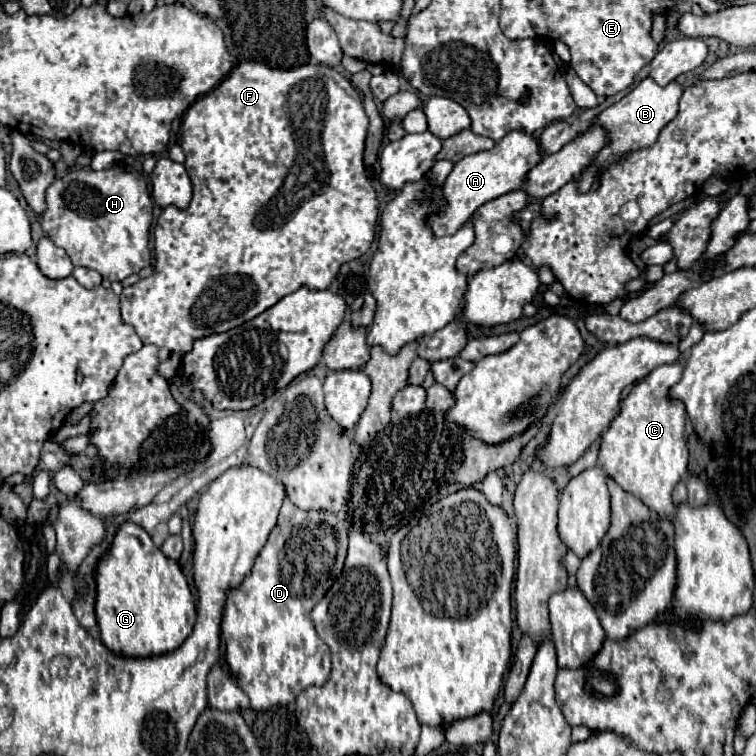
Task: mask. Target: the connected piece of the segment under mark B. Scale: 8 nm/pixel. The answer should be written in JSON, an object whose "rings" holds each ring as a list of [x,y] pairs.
{"rings":[[[653,78],[641,80],[621,102],[609,106],[597,116],[597,124],[607,128],[609,132],[609,144],[593,158],[593,162],[579,174],[579,190],[589,192],[597,186],[597,172],[607,168],[611,162],[615,162],[619,156],[631,150],[639,150],[645,146],[651,146],[657,142],[659,132],[677,116],[679,112],[679,100],[683,94],[683,86],[679,82],[669,82],[667,86],[659,86]]]}

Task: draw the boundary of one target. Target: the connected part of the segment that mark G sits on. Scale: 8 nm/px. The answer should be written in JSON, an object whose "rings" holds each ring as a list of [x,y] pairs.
{"rings":[[[129,522],[117,530],[113,548],[99,562],[95,614],[101,640],[113,654],[151,658],[171,652],[173,642],[185,642],[195,626],[197,606],[179,564],[165,558],[141,526]]]}

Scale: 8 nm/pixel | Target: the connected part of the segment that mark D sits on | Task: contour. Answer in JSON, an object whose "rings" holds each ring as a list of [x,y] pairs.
{"rings":[[[281,506],[279,522],[271,530],[267,544],[257,554],[253,570],[245,580],[227,590],[221,620],[221,636],[225,642],[225,660],[233,682],[249,696],[253,710],[267,710],[277,704],[289,704],[307,686],[323,686],[331,674],[331,654],[315,632],[311,622],[313,606],[327,594],[337,576],[343,572],[347,556],[347,530],[335,514],[325,510],[301,510],[297,506]]]}

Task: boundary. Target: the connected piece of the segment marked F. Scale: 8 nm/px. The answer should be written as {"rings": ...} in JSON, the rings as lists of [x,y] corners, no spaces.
{"rings":[[[239,62],[231,70],[231,74],[215,90],[199,98],[183,118],[181,148],[185,152],[185,168],[193,182],[193,200],[185,210],[177,206],[163,208],[155,226],[155,272],[149,278],[139,280],[129,288],[123,288],[123,322],[135,328],[143,344],[155,344],[177,354],[187,354],[193,348],[195,340],[211,334],[223,334],[253,320],[303,284],[311,290],[325,290],[337,276],[341,264],[363,256],[375,238],[379,202],[363,166],[363,148],[368,125],[369,120],[365,116],[359,90],[353,88],[343,74],[329,66],[323,68],[321,64],[305,64],[293,70],[275,70],[261,62]]]}

